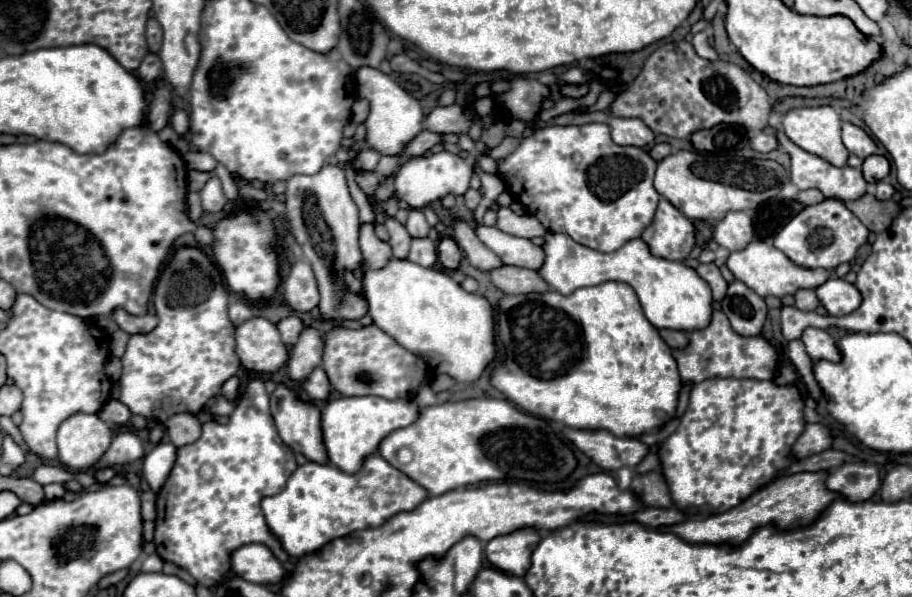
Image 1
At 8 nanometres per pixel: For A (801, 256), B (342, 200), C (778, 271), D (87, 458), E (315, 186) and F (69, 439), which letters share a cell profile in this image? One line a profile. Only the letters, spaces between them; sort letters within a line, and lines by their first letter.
A
B E
C
D F

